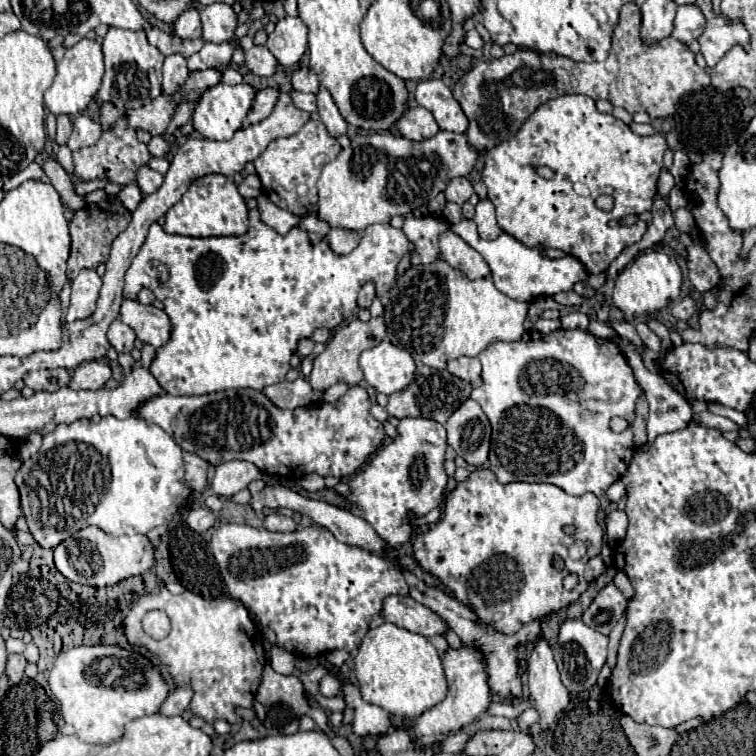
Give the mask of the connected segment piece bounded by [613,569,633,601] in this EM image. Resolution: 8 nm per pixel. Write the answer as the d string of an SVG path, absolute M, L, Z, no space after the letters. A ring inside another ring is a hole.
M617 569L617 575L615 575L615 579L613 579L613 583L617 585L617 589L627 597L627 601L633 597L633 587L631 587L631 581L629 581L629 577L621 571L621 569Z

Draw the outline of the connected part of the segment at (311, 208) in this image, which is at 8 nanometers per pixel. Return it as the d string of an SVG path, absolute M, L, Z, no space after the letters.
M309 119L295 135L272 141L267 149L254 161L256 174L263 183L267 197L281 209L297 217L317 213L317 179L325 163L333 161L341 151L337 139L333 139L321 121Z

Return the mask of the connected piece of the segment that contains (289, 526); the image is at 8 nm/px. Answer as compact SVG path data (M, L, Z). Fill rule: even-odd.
M279 513L265 517L265 529L269 529L269 531L295 531L295 527L297 525L291 517L285 517Z

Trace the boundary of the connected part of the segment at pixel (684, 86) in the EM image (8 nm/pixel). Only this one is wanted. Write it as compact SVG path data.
M631 1L621 11L609 57L603 63L575 63L569 57L519 49L513 55L503 55L501 59L483 61L473 67L453 89L455 99L469 119L469 143L479 151L491 149L511 139L527 115L541 103L559 95L571 95L573 91L589 95L595 101L609 97L615 107L623 107L629 113L645 111L653 119L672 116L685 94L709 85L709 75L695 63L695 53L681 41L675 41L675 37L665 37L649 45L641 39L639 29L641 13L635 1Z

